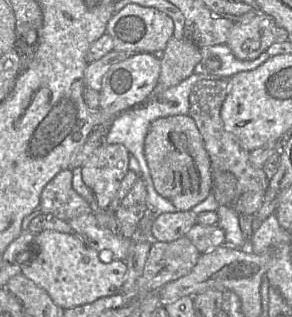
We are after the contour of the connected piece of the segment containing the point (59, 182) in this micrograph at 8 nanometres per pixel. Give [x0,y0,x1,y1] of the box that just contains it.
[38,170,92,222]

